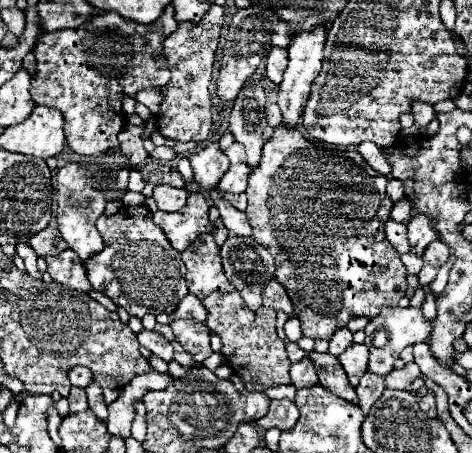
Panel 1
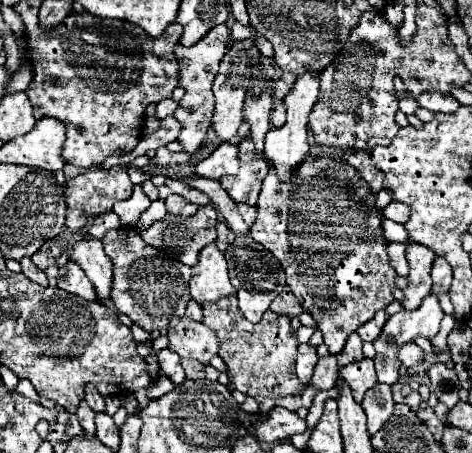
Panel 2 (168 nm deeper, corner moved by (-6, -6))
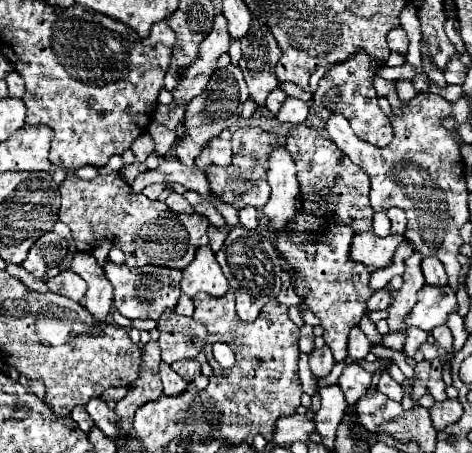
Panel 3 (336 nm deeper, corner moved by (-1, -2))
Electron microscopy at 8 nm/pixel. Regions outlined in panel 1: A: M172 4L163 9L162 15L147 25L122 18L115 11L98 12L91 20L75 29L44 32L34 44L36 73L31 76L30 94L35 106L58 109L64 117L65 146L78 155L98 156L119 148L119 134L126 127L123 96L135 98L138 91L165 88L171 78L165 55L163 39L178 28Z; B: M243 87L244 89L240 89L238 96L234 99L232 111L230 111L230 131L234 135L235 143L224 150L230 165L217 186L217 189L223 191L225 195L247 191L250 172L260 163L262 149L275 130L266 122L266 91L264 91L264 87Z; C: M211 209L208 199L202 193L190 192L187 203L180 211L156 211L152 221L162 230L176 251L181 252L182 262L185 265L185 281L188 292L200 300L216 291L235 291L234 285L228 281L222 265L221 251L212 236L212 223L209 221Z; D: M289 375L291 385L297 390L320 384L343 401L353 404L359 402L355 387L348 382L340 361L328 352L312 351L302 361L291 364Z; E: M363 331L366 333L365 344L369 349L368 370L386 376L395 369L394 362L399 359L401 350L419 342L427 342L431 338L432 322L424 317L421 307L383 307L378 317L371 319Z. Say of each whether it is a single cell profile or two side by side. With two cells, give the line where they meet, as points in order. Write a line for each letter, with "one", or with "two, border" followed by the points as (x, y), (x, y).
A: one
B: two, border (235, 142), (237, 141), (243, 146), (244, 159), (251, 169)
C: two, border (210, 233), (200, 234), (181, 252)
D: two, border (307, 356), (311, 359), (319, 383)
E: one

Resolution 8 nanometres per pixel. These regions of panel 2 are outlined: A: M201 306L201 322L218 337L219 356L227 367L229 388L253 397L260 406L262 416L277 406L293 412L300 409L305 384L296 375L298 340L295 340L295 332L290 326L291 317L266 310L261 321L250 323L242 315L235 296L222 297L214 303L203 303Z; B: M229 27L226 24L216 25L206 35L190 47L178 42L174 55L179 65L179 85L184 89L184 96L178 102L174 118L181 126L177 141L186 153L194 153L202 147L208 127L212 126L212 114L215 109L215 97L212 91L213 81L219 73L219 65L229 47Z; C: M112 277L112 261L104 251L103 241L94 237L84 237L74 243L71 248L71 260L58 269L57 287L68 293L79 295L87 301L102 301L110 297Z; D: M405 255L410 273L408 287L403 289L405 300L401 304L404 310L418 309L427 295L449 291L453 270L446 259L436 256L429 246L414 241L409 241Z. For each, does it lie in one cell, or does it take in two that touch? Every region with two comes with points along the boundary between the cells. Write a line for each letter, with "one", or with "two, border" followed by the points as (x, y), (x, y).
A: one
B: one
C: two, border (71, 260), (81, 268), (85, 276), (92, 283), (98, 299)
D: two, border (437, 256), (433, 260), (430, 270), (432, 281), (431, 293)

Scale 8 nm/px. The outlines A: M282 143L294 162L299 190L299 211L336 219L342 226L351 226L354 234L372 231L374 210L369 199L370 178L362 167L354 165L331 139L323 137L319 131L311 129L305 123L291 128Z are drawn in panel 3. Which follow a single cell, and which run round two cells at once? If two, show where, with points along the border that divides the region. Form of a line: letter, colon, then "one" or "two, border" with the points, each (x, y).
A: one

